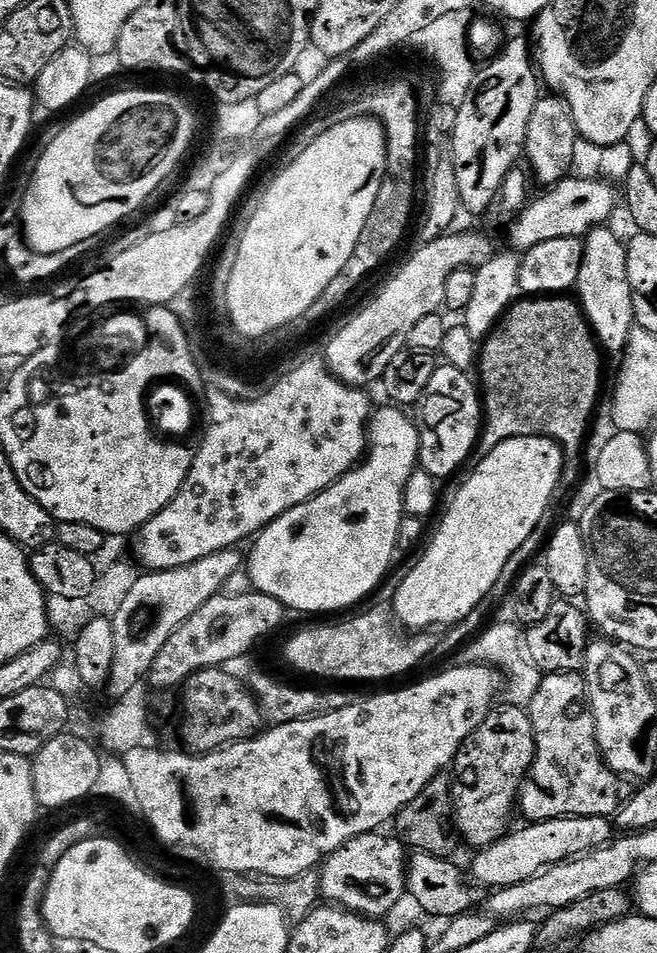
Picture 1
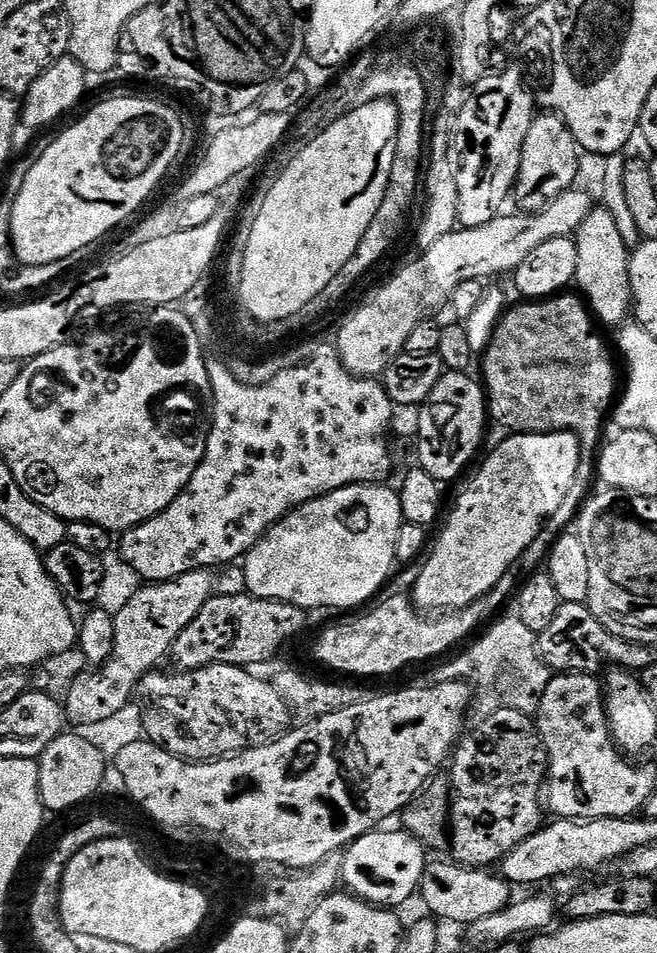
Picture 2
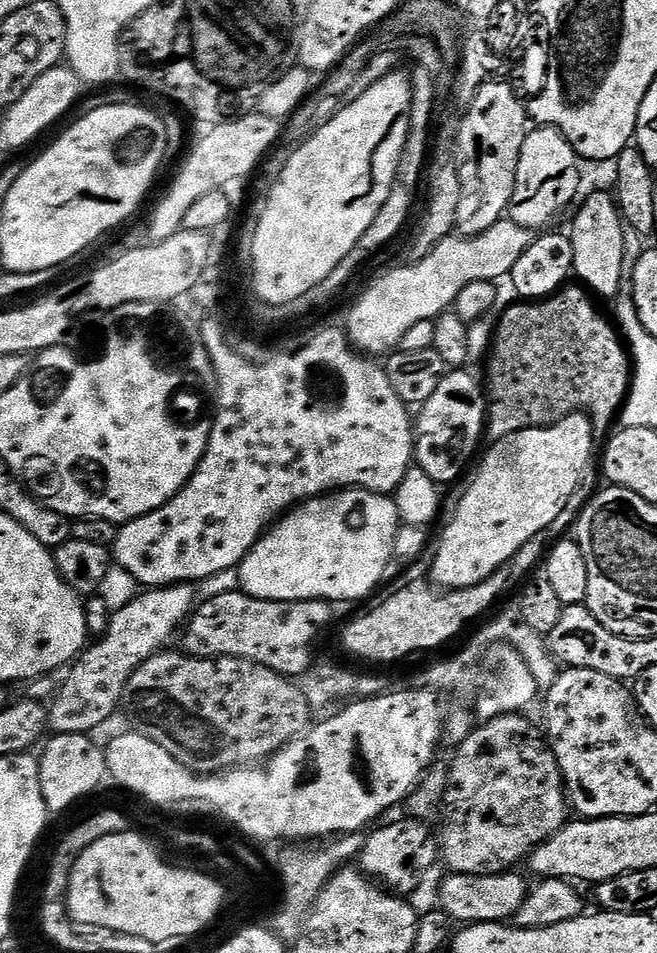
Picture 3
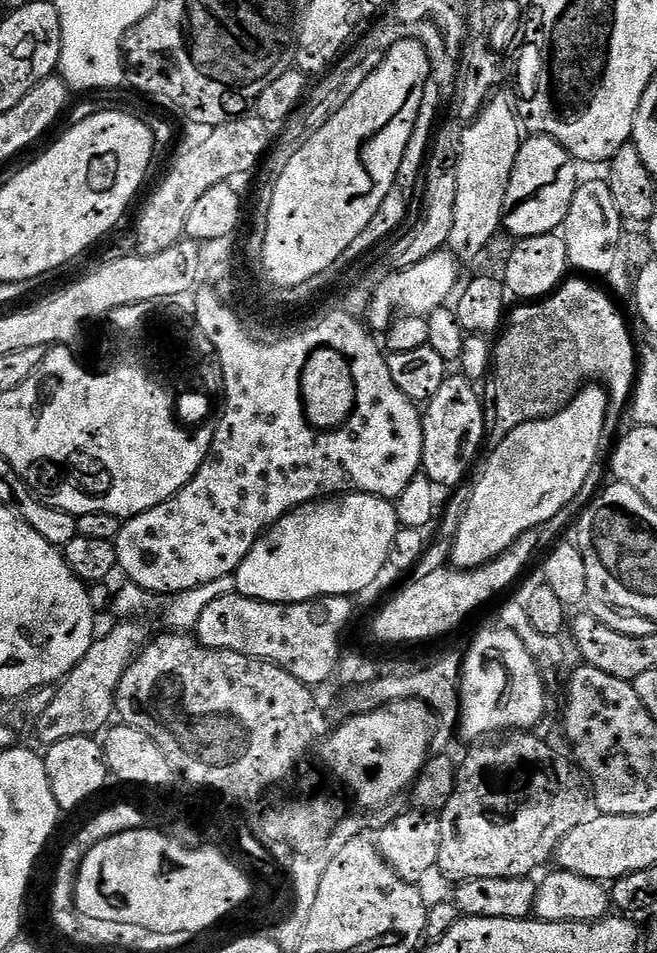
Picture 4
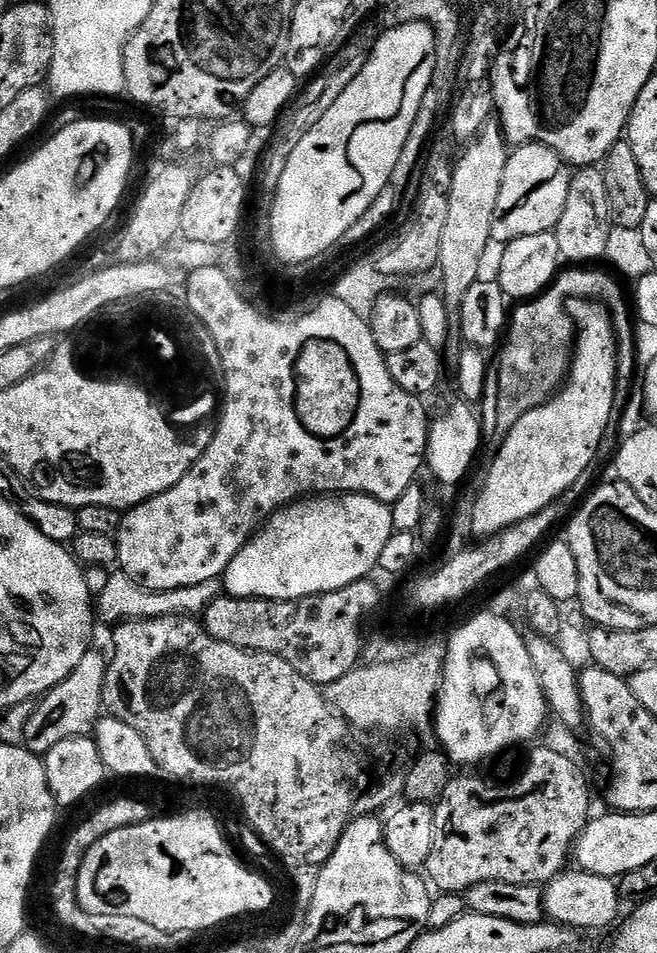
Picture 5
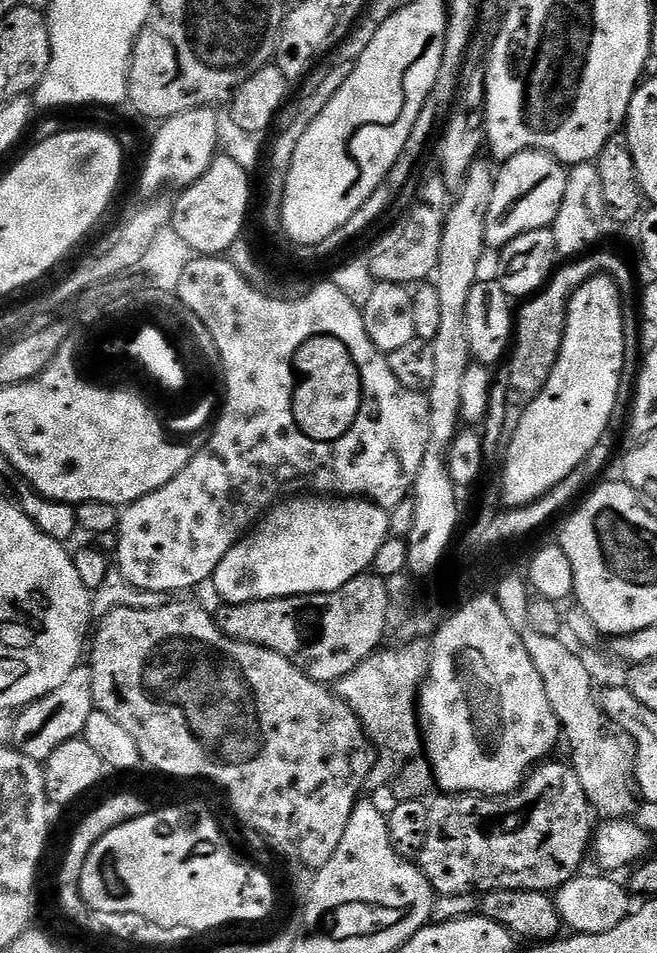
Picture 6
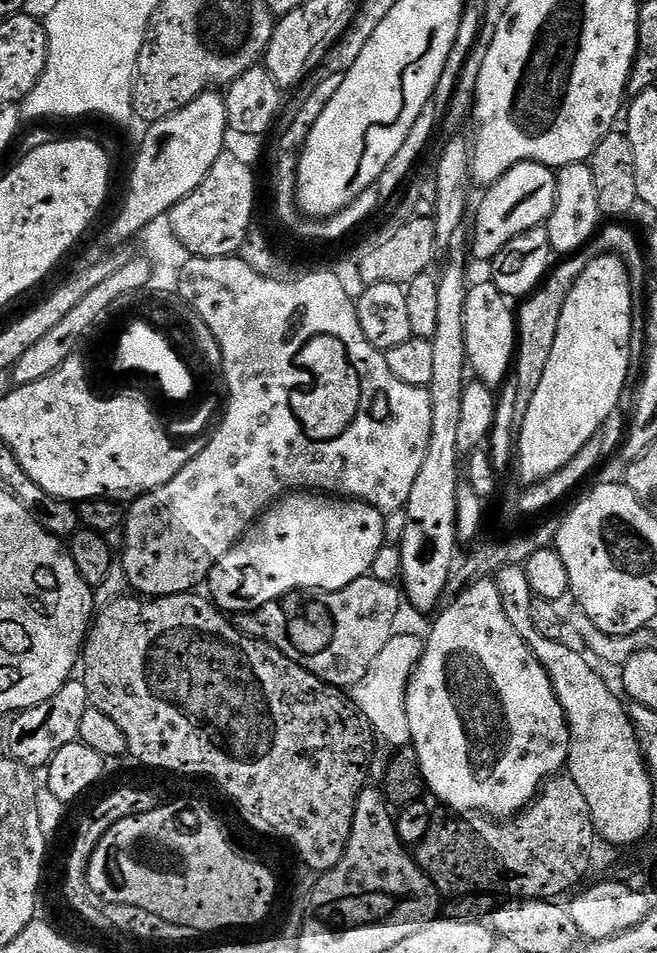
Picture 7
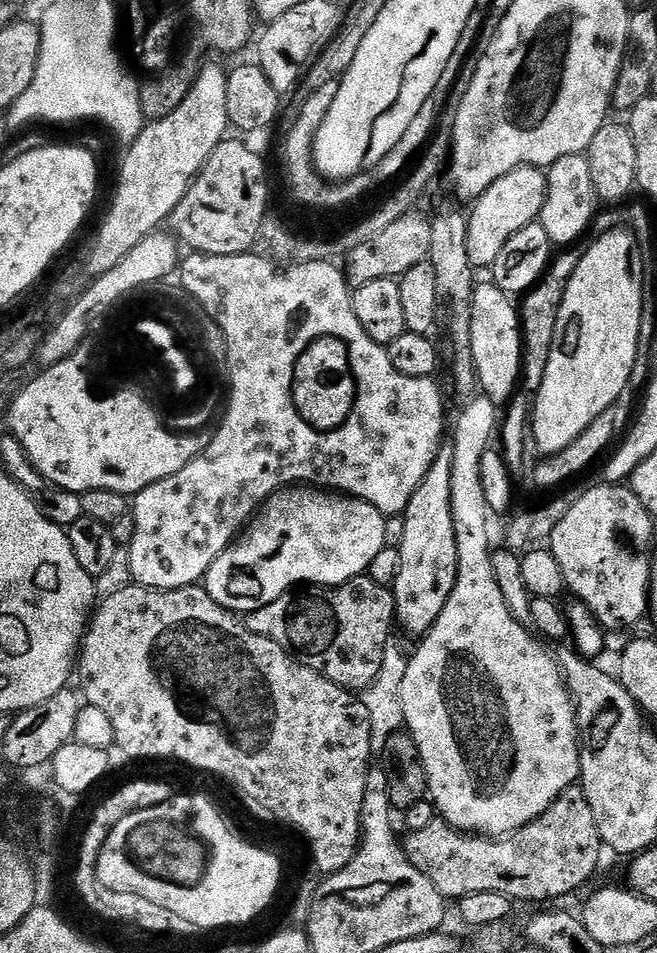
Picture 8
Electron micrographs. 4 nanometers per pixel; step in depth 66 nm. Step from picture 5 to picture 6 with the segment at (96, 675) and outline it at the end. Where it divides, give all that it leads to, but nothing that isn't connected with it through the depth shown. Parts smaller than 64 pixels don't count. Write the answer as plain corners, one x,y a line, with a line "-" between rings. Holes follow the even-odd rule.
81,666
72,671
70,678
66,678
66,682
58,686
58,690
46,694
27,708
19,709
15,717
11,747
26,754
26,758
46,762
50,754
58,750
58,746
83,737
86,718
90,718
92,711
92,670
91,667

